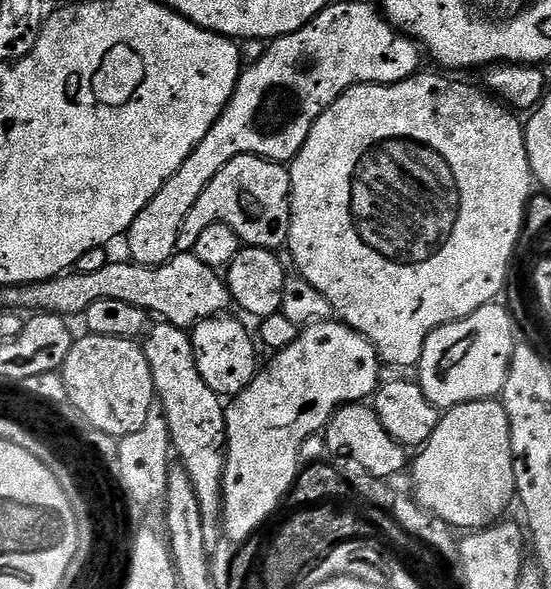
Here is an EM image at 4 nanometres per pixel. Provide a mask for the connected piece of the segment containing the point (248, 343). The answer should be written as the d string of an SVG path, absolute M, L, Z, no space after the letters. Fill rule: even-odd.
M226 313L215 315L211 319L201 319L191 329L191 338L195 349L195 365L199 369L199 377L203 377L203 381L207 381L207 385L211 385L211 389L215 394L222 397L232 397L243 389L247 389L247 385L251 385L251 381L259 370L259 362L257 363L259 347L254 336L252 339L249 336L248 329L239 320L232 319L231 316L232 314Z

